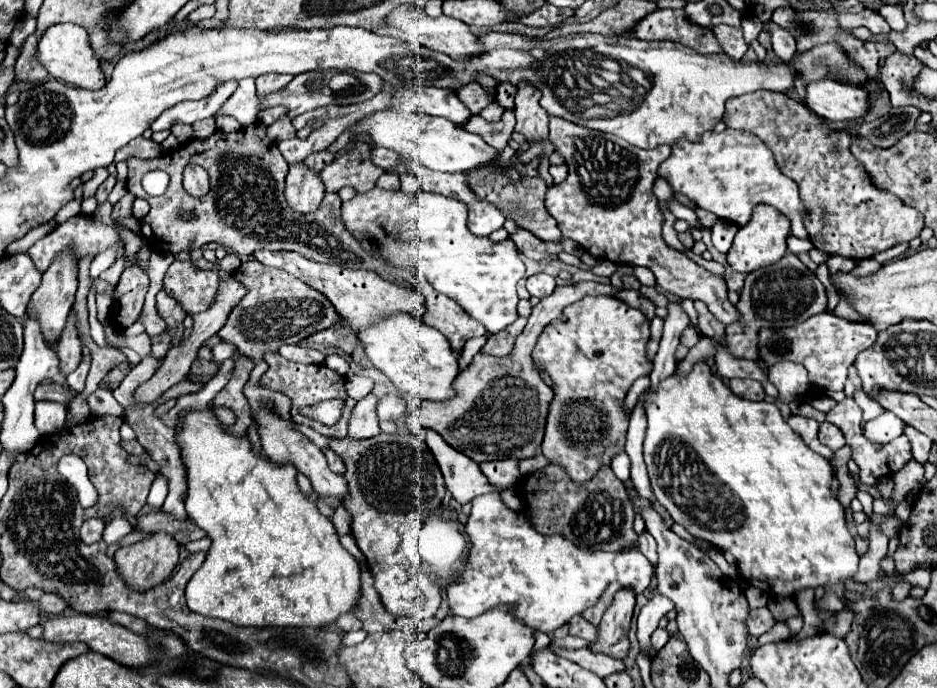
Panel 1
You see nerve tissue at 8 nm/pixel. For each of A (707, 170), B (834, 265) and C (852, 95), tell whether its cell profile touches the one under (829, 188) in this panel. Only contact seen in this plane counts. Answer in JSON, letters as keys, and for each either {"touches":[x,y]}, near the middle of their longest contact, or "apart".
{"A":{"touches":[781,171]},"B":{"touches":[842,256]},"C":{"touches":[812,111]}}

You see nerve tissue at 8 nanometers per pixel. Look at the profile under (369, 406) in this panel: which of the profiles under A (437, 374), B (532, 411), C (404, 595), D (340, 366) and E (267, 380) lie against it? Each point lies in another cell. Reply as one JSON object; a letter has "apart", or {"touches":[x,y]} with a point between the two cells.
{"A":"apart","B":"apart","C":{"touches":[364,438]},"D":"apart","E":{"touches":[349,418]}}

